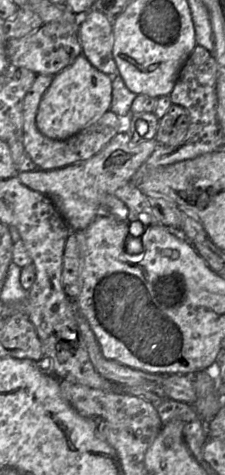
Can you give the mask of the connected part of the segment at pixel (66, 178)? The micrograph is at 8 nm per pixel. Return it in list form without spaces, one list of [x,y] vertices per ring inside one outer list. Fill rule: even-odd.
[[[123,129],[97,155],[86,162],[52,171],[35,170],[16,176],[25,187],[39,192],[53,202],[71,232],[82,231],[101,212],[102,197],[130,183],[133,175],[159,146],[155,139],[134,141]]]

